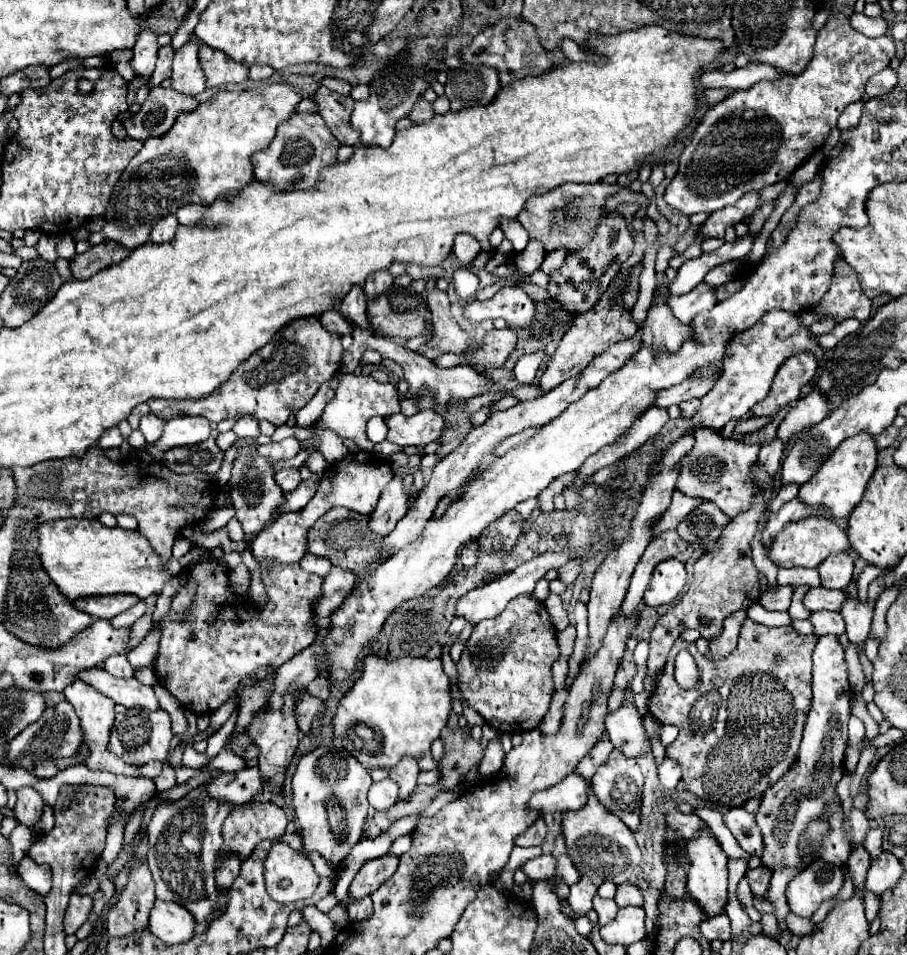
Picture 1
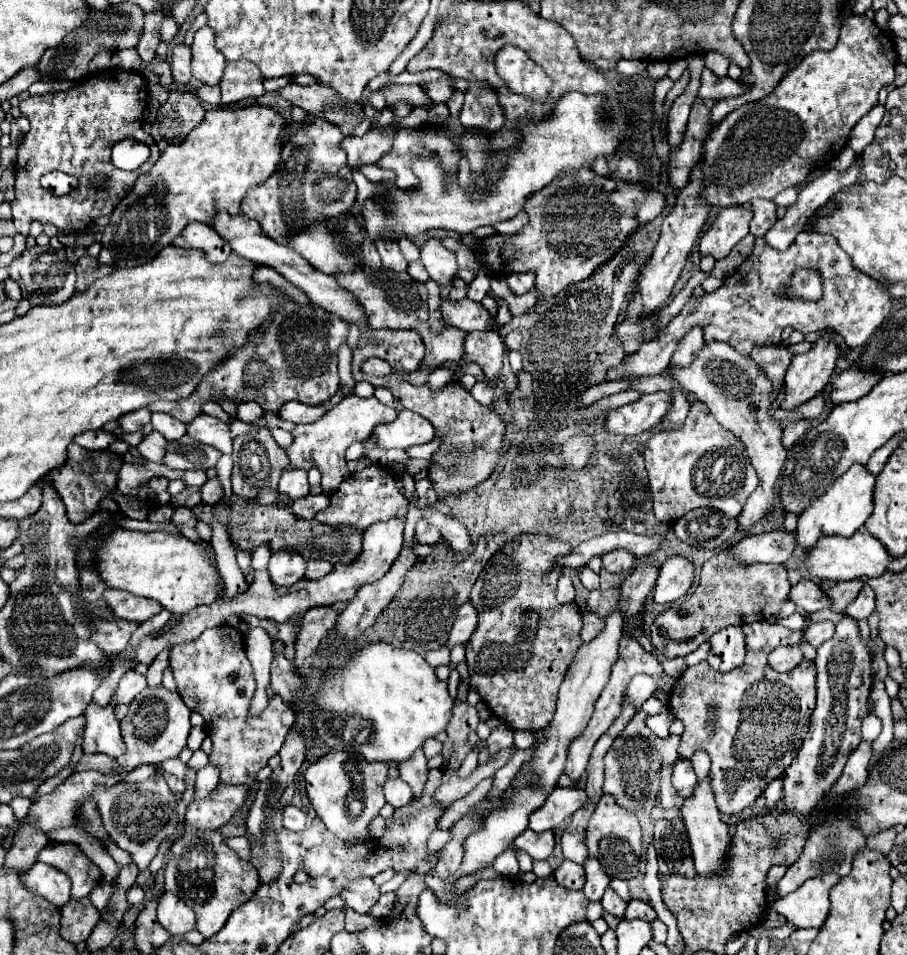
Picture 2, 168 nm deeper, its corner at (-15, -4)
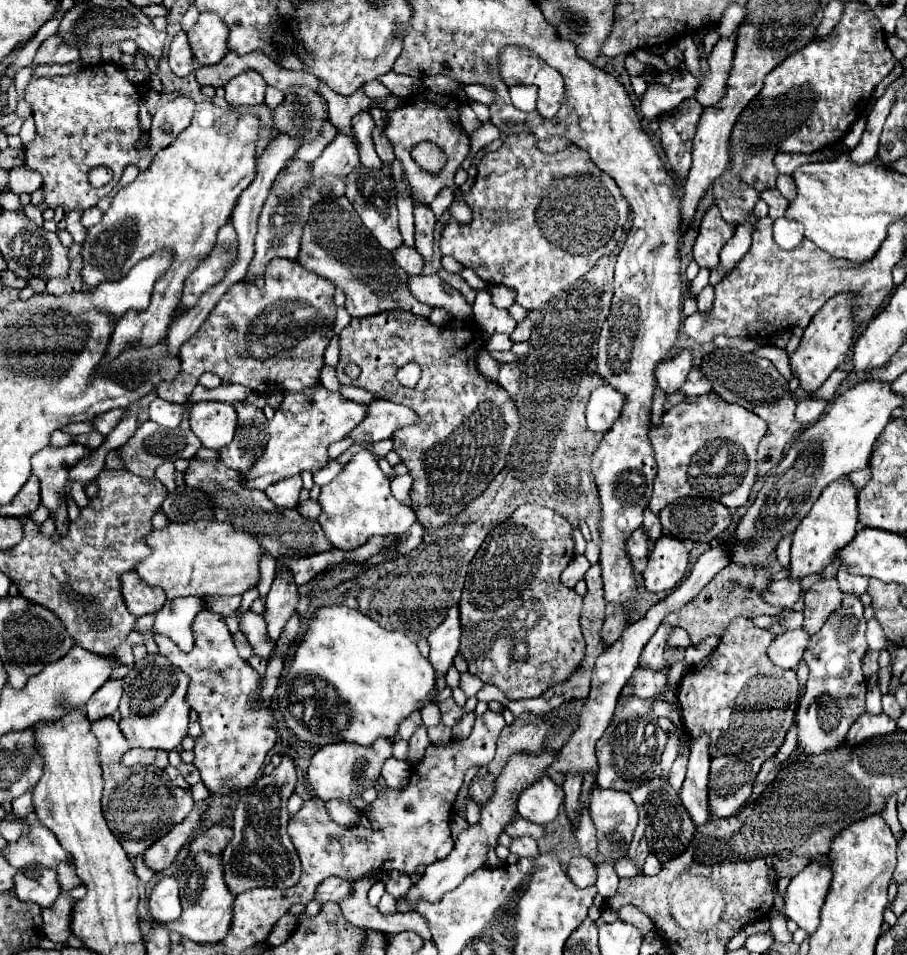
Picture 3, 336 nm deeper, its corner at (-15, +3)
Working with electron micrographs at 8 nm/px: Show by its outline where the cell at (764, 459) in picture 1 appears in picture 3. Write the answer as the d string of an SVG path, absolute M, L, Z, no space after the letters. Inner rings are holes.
M806 394L800 398L798 402L798 410L796 410L796 420L804 422L804 424L814 424L826 410L826 400L822 398L814 398L814 394Z

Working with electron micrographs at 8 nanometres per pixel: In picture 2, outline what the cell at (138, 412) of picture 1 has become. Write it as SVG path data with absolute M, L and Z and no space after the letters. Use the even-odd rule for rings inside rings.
M138 409L138 411L132 411L124 417L120 417L120 427L122 431L126 433L132 433L132 431L140 431L146 423L150 423L150 417L152 417L152 411L148 409Z

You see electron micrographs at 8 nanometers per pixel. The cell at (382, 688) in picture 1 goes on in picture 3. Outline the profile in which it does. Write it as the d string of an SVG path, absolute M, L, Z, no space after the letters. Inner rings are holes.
M344 604L322 606L314 612L308 622L308 630L296 646L296 652L286 668L278 698L278 714L284 716L286 728L296 734L296 738L324 746L330 742L356 742L372 744L378 736L396 738L398 724L412 712L420 710L420 702L434 702L432 696L436 678L434 668L418 650L418 646L398 630L384 630L378 622L366 614L352 610Z

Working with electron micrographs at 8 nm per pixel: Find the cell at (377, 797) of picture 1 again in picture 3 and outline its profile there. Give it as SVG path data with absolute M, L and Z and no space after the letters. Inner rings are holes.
M388 758L382 766L382 778L392 788L404 788L410 780L410 764L406 760Z

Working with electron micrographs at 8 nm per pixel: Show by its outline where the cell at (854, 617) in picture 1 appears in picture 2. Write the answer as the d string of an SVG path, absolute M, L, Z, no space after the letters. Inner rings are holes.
M864 585L862 591L858 593L858 597L848 605L846 615L850 615L852 619L868 619L874 613L874 591L870 589L870 585Z

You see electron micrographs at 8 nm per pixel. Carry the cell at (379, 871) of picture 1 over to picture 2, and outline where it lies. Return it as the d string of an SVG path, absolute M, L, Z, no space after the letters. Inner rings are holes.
M356 879L342 889L340 897L346 901L346 907L352 907L358 913L368 913L378 901L380 889L372 879Z

